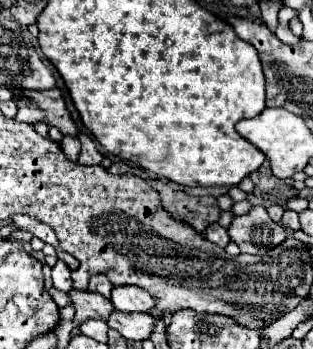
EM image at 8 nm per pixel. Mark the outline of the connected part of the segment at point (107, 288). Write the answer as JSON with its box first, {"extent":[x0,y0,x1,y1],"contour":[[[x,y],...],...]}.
{"extent":[89,274,111,298],"contour":[[[97,274],[97,276],[91,276],[91,280],[89,280],[89,290],[91,292],[97,292],[97,294],[101,294],[101,296],[105,296],[105,298],[111,298],[111,282],[107,280],[107,276],[103,276],[103,274]]]}

